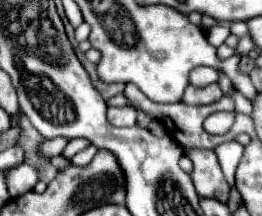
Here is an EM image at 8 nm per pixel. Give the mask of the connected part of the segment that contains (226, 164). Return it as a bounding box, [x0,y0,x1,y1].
[215,141,243,187]

